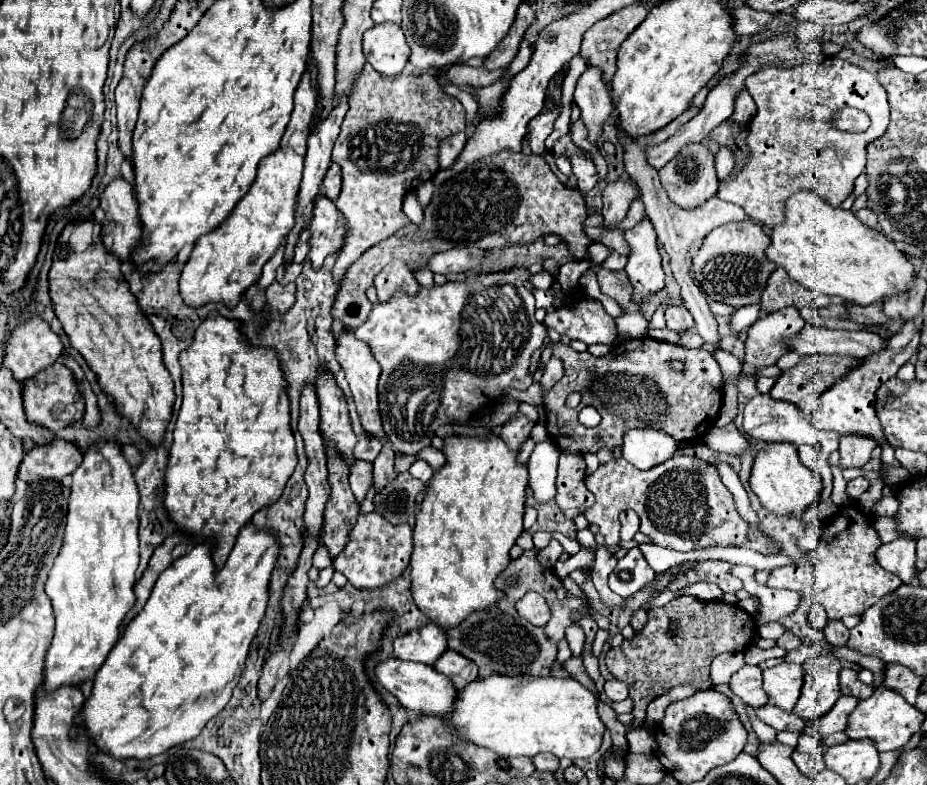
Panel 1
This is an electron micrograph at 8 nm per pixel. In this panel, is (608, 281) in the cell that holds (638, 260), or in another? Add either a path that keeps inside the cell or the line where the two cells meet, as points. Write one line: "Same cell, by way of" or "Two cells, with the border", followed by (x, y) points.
Two cells, with the border (624, 270), (628, 275), (628, 280), (630, 281), (630, 284), (632, 284), (632, 300), (637, 305), (641, 305)

